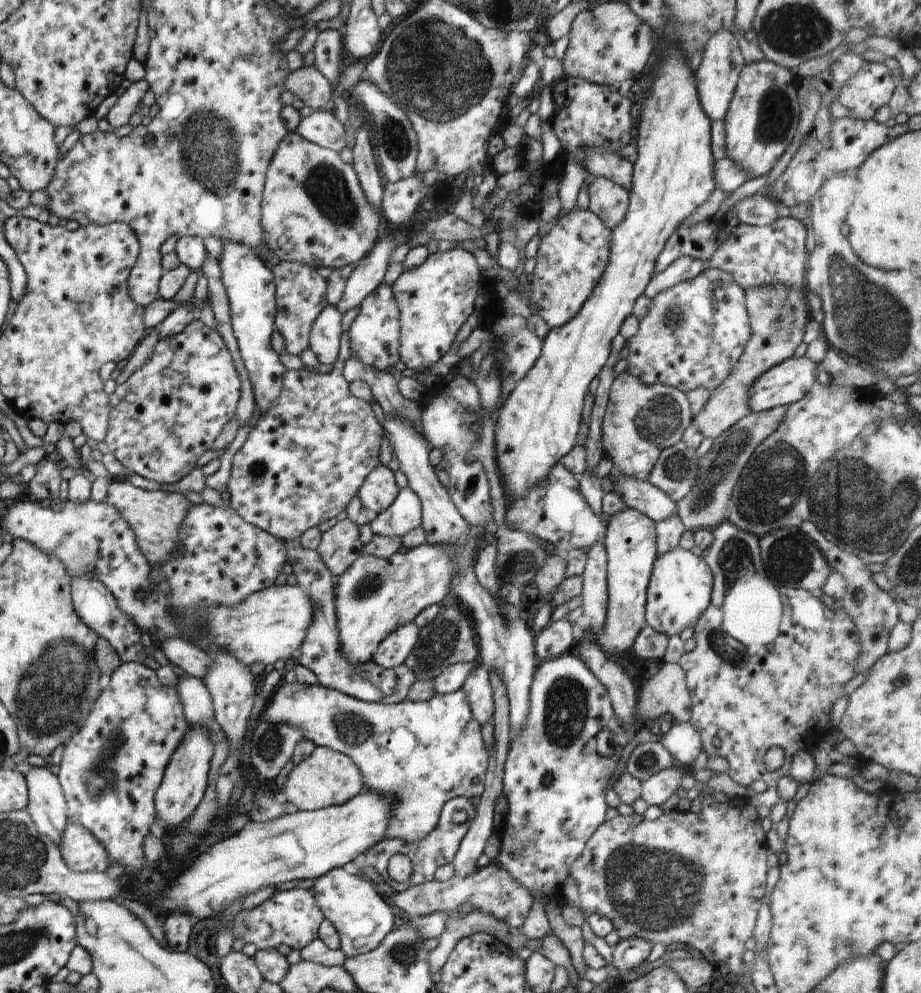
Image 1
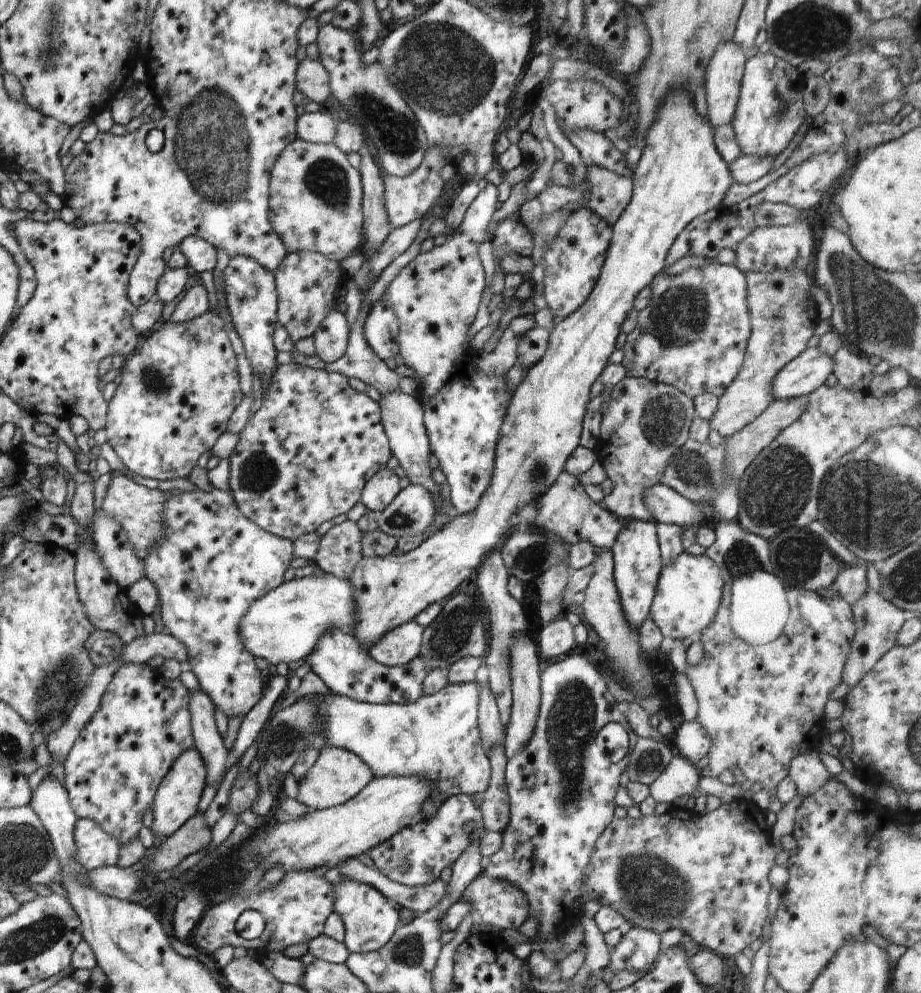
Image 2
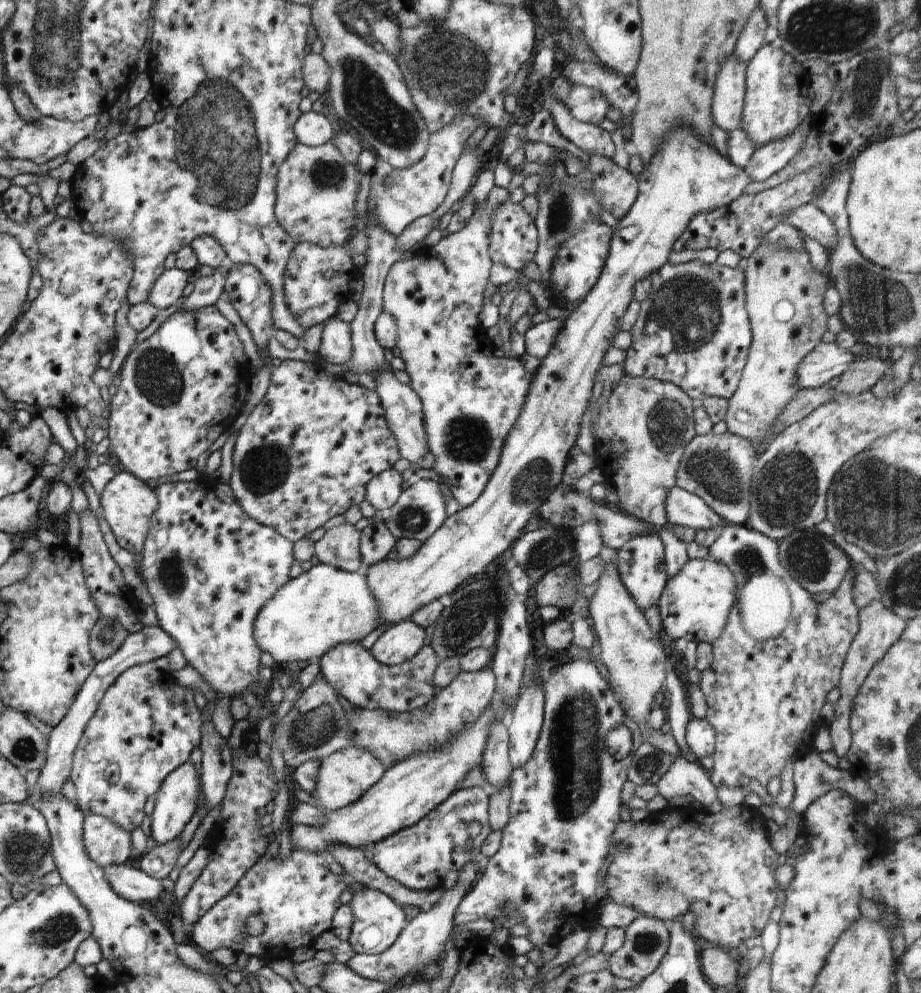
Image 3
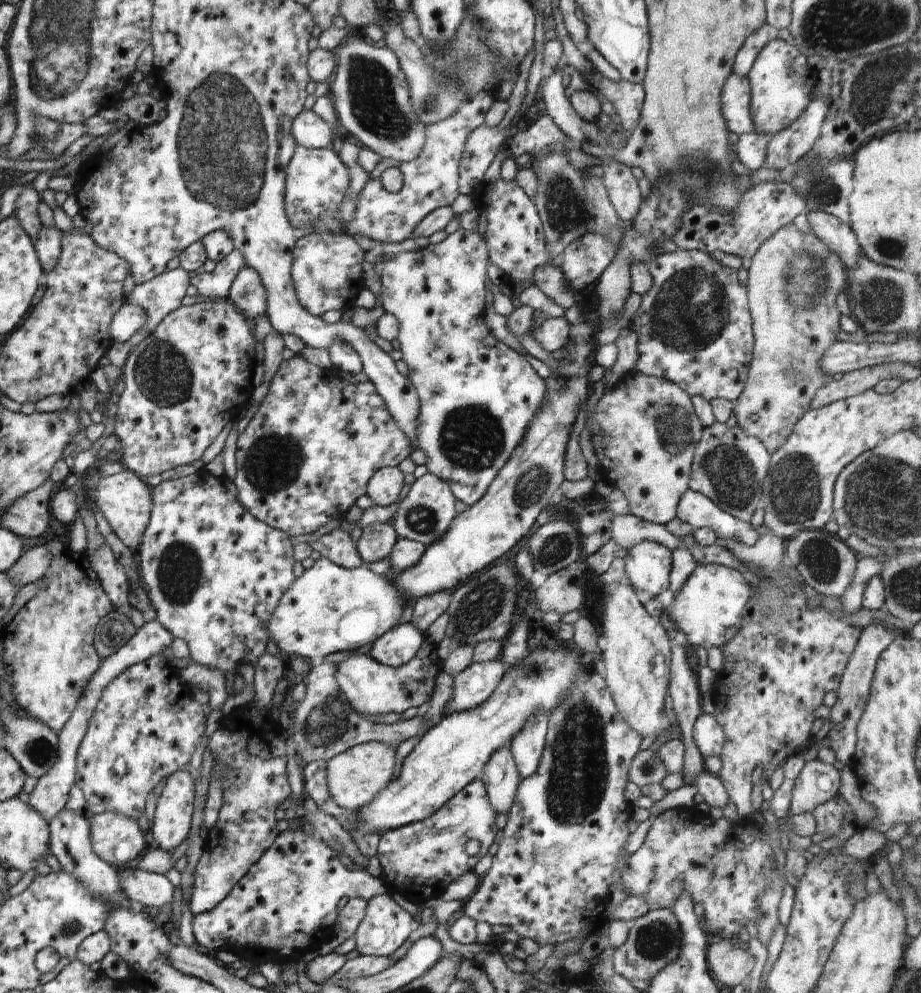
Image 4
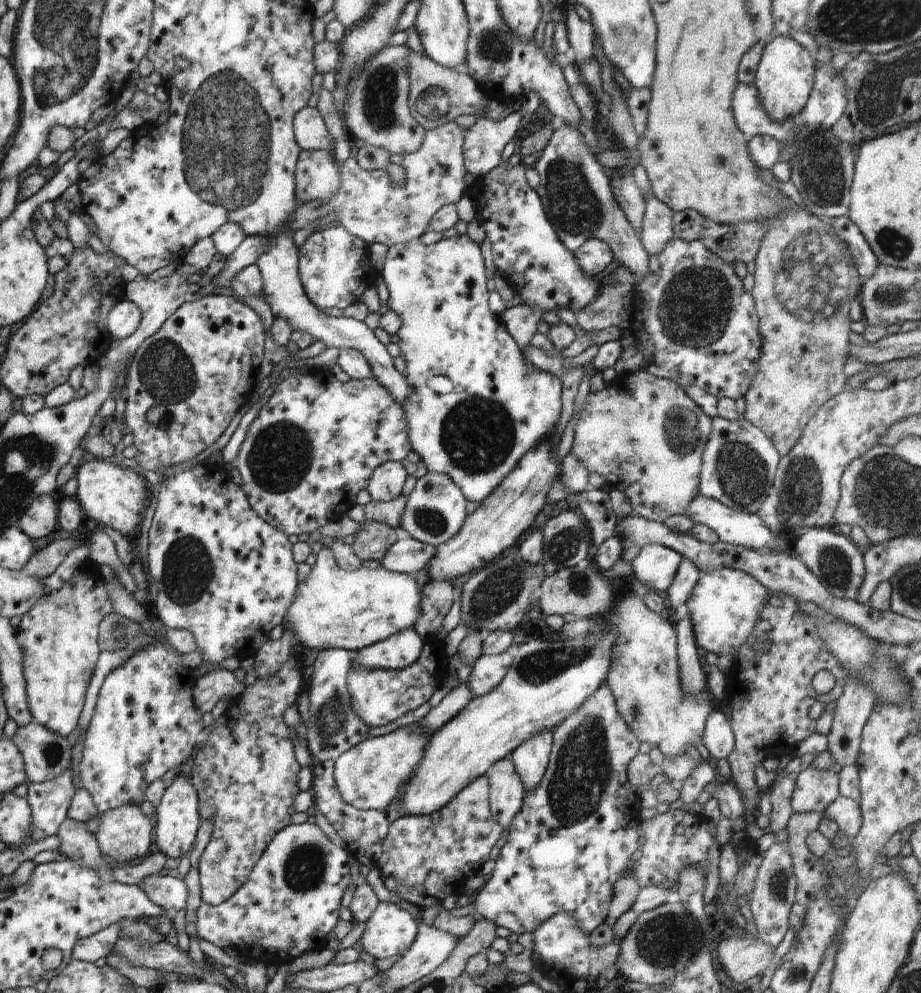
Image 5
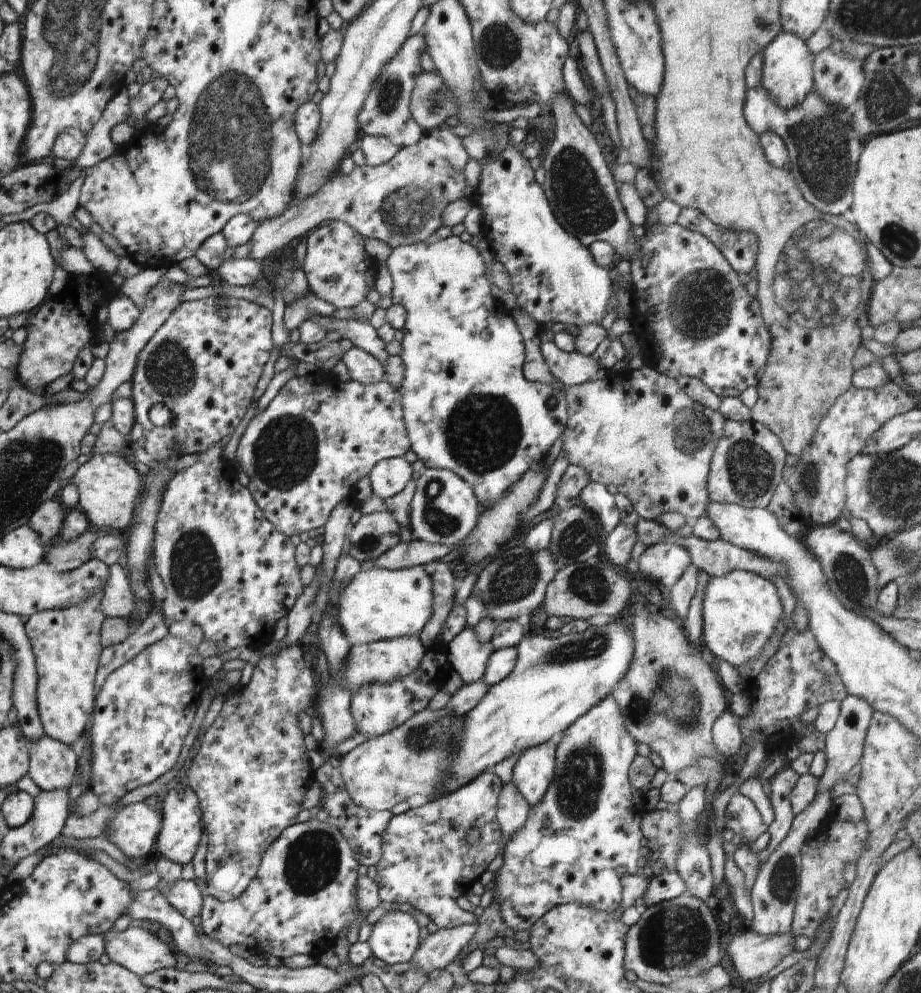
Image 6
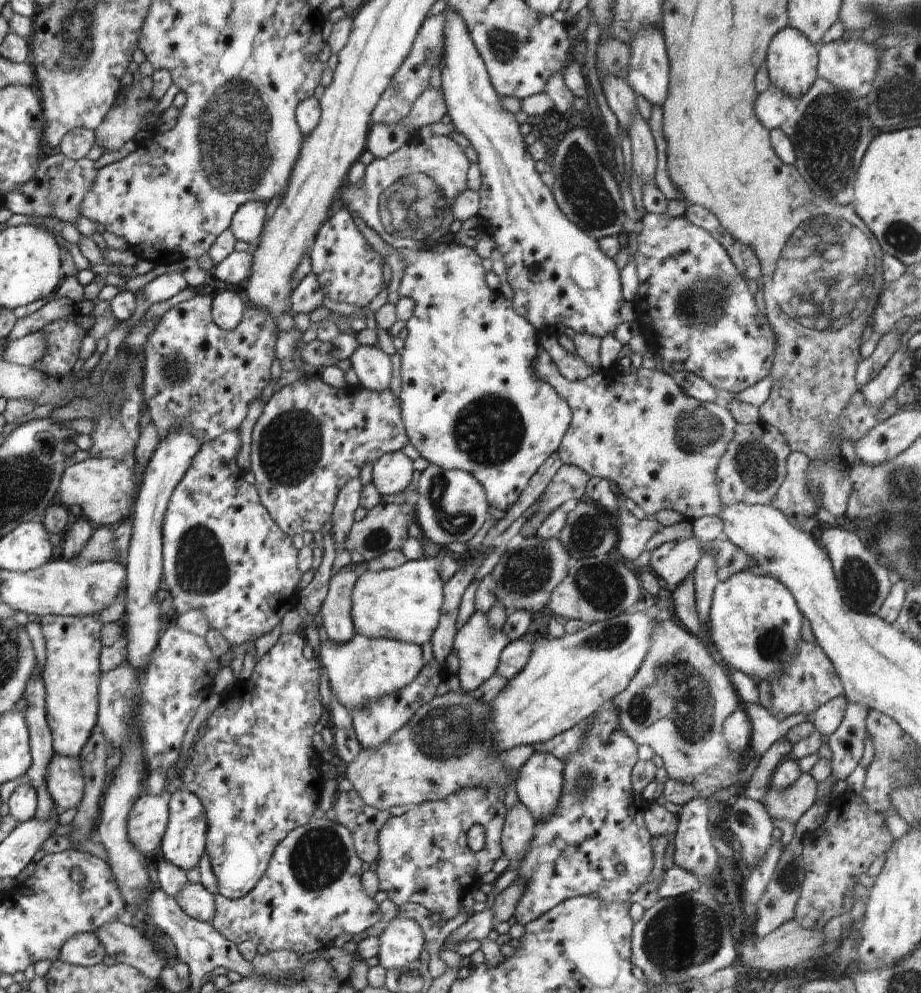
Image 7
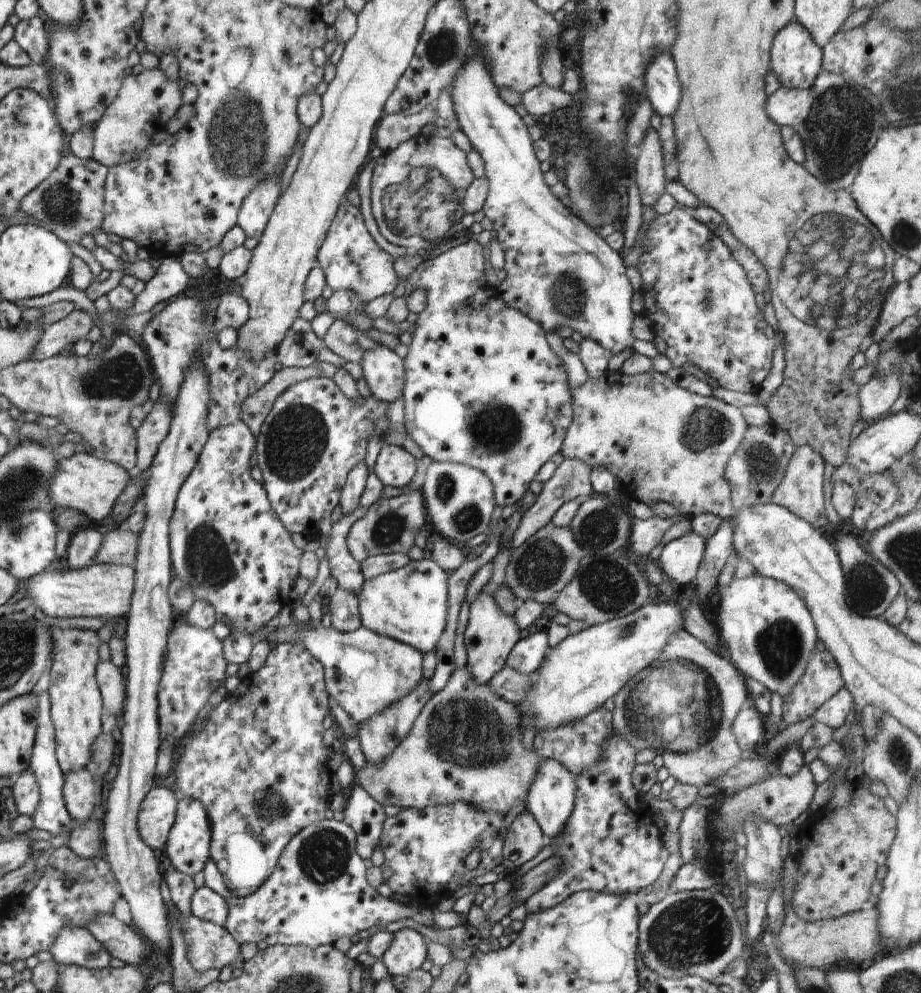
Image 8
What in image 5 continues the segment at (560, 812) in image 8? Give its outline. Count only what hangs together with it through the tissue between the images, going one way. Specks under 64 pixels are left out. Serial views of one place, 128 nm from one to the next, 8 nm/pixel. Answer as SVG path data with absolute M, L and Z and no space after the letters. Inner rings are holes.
M544 729L537 735L530 736L511 752L515 771L520 776L526 791L537 787L542 780L549 763L552 741L552 730Z

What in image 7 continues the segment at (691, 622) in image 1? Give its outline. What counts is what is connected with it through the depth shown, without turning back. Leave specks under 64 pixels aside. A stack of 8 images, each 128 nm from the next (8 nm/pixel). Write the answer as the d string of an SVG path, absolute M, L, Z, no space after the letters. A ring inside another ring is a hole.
M739 570L728 580L718 581L712 597L709 622L710 638L722 655L727 668L741 670L755 680L777 679L784 667L796 656L797 642L801 641L802 616L792 593L778 579L770 575L754 575Z

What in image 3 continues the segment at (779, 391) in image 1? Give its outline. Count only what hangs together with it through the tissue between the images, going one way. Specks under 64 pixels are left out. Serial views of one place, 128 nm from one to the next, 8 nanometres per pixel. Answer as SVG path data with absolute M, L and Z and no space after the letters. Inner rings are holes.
M818 343L816 348L798 363L797 371L795 372L797 375L797 388L817 389L818 387L826 386L834 376L840 376L845 371L845 368L854 360L854 357L850 351L840 348L836 343Z

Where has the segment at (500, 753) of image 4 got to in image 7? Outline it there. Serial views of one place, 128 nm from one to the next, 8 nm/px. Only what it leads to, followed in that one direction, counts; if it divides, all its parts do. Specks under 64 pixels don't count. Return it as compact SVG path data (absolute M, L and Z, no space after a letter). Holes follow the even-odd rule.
M517 801L505 814L501 832L503 855L509 860L509 870L517 870L520 859L527 851L534 834L537 820L527 806Z

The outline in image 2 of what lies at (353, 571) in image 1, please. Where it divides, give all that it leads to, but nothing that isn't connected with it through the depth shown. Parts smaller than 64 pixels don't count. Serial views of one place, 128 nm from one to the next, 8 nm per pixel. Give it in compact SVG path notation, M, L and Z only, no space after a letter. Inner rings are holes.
M675 90L658 108L654 126L650 126L650 132L644 140L642 158L633 172L632 198L620 219L611 228L612 238L600 276L586 302L570 316L555 322L544 356L528 368L526 378L514 390L496 444L492 479L481 500L478 500L478 506L474 508L474 512L456 514L438 532L426 536L417 548L408 553L378 558L363 557L356 564L349 578L354 588L354 600L358 604L358 620L354 624L353 636L356 636L362 646L372 647L386 632L412 621L420 612L429 608L430 604L438 603L459 588L470 585L485 558L501 546L512 531L514 525L511 521L518 512L537 500L538 496L542 496L550 486L554 486L558 476L565 471L570 454L580 444L591 387L609 363L622 323L633 308L634 298L651 284L654 276L664 271L668 251L680 232L694 218L720 207L724 194L736 183L730 166L722 160L716 149L713 132L712 125L698 114L693 98L686 92Z

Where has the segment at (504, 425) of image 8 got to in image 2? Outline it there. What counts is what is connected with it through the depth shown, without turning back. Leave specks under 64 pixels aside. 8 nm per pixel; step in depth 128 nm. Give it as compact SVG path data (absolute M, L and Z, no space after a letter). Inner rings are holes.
M486 184L480 194L466 210L459 228L441 246L434 246L428 252L418 254L410 264L400 270L400 274L388 284L382 294L383 303L394 310L399 318L399 354L406 367L414 369L418 384L418 400L422 404L423 422L429 439L431 453L438 459L440 470L446 475L450 486L453 510L459 514L474 512L478 500L484 495L492 479L496 444L500 428L506 418L508 404L514 389L510 389L505 374L485 374L478 372L476 359L481 354L464 348L467 333L476 318L481 296L486 290L485 268L480 262L479 248L482 242L490 240L487 229L493 214L500 207L498 189L494 184Z

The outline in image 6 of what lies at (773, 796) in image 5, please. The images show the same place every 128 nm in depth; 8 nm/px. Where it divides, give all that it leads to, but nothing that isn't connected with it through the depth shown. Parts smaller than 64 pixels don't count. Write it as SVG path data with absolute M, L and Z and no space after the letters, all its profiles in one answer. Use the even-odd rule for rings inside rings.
M788 765L770 779L770 800L775 815L767 828L770 841L763 851L757 853L761 864L782 842L782 839L786 838L788 831L791 829L795 814L793 813L790 795L798 779L799 775Z

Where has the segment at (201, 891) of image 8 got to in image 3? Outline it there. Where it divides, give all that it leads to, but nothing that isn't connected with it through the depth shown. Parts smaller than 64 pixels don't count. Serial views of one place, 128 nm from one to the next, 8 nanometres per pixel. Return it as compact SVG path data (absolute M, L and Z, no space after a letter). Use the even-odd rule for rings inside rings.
M121 864L103 870L114 892L127 901L139 903L148 900L154 903L164 890L161 880L148 876L142 869Z

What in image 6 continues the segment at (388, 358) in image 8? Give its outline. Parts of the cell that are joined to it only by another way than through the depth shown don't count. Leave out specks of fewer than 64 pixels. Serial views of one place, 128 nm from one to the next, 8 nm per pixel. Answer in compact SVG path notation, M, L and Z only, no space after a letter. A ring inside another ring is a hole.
M352 347L343 354L352 381L369 385L383 380L385 368L371 354L358 347Z

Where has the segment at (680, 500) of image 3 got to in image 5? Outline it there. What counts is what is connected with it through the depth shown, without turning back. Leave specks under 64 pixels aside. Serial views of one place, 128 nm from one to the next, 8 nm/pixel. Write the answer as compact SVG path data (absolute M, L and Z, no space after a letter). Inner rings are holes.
M698 493L690 502L684 515L688 515L694 524L698 523L712 528L719 540L725 543L740 545L755 551L773 550L773 540L776 536L770 532L756 513L750 514L728 508L725 504Z

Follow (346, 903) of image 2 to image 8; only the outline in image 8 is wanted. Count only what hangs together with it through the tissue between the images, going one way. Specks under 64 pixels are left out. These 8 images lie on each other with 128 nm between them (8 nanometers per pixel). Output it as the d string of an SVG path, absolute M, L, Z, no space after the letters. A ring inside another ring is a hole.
M405 927L393 934L381 960L391 976L406 976L411 970L419 969L426 960L426 945L425 937L415 929Z

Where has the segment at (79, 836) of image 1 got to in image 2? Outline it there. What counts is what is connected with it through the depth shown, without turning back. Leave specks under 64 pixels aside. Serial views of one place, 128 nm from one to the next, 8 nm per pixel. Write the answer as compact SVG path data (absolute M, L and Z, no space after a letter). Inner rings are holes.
M80 819L76 828L76 842L79 861L89 871L118 864L122 844L102 829L97 821Z

